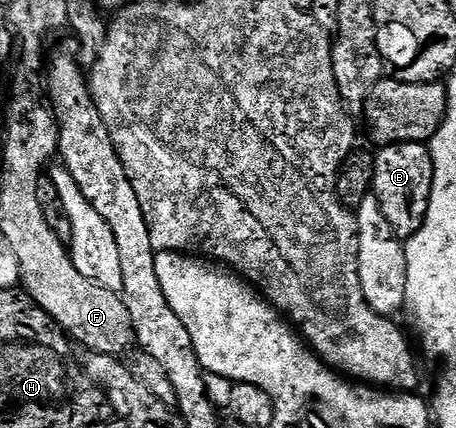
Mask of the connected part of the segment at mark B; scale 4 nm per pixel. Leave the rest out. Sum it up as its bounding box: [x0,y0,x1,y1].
[372,144,434,238]

